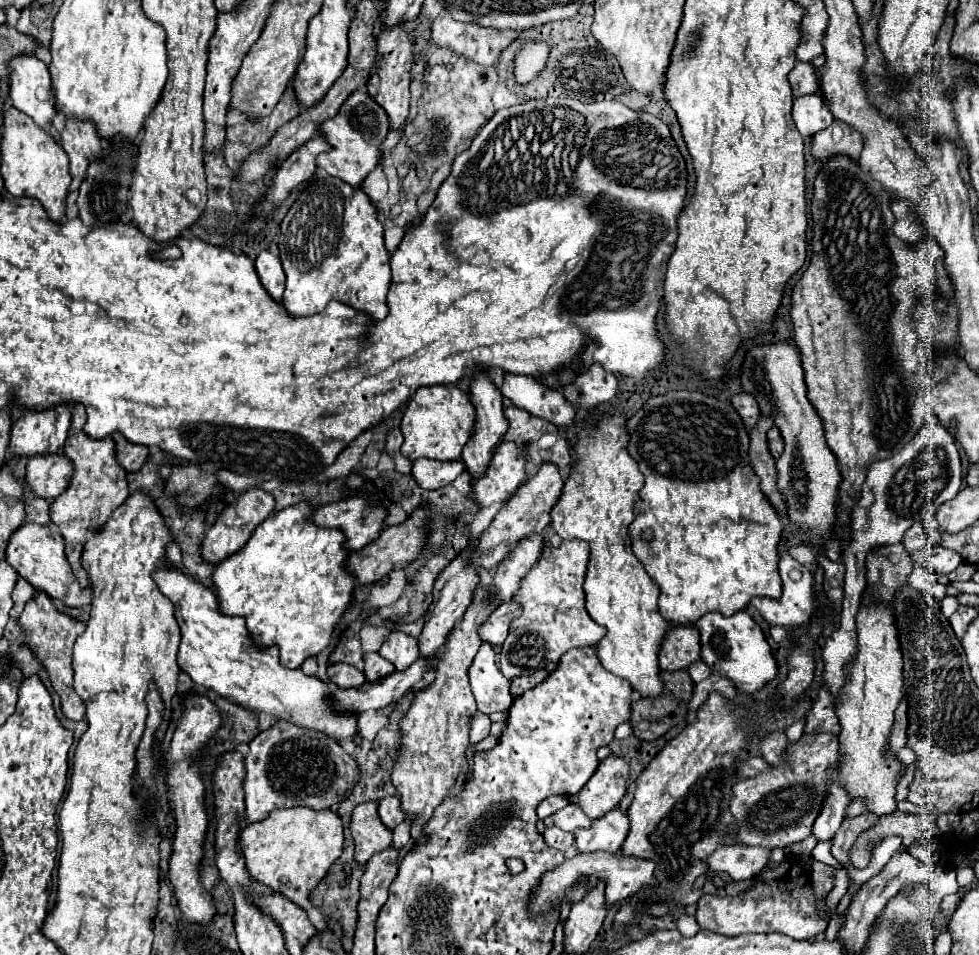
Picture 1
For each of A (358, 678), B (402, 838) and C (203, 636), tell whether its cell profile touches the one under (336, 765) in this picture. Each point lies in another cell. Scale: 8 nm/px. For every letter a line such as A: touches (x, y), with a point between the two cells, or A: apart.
A: apart
B: apart
C: touches (307, 730)

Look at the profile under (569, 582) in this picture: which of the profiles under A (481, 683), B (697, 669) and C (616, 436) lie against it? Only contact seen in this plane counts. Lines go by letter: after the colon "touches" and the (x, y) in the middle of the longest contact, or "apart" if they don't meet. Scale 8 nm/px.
A: touches (499, 666)
B: apart
C: touches (583, 586)

